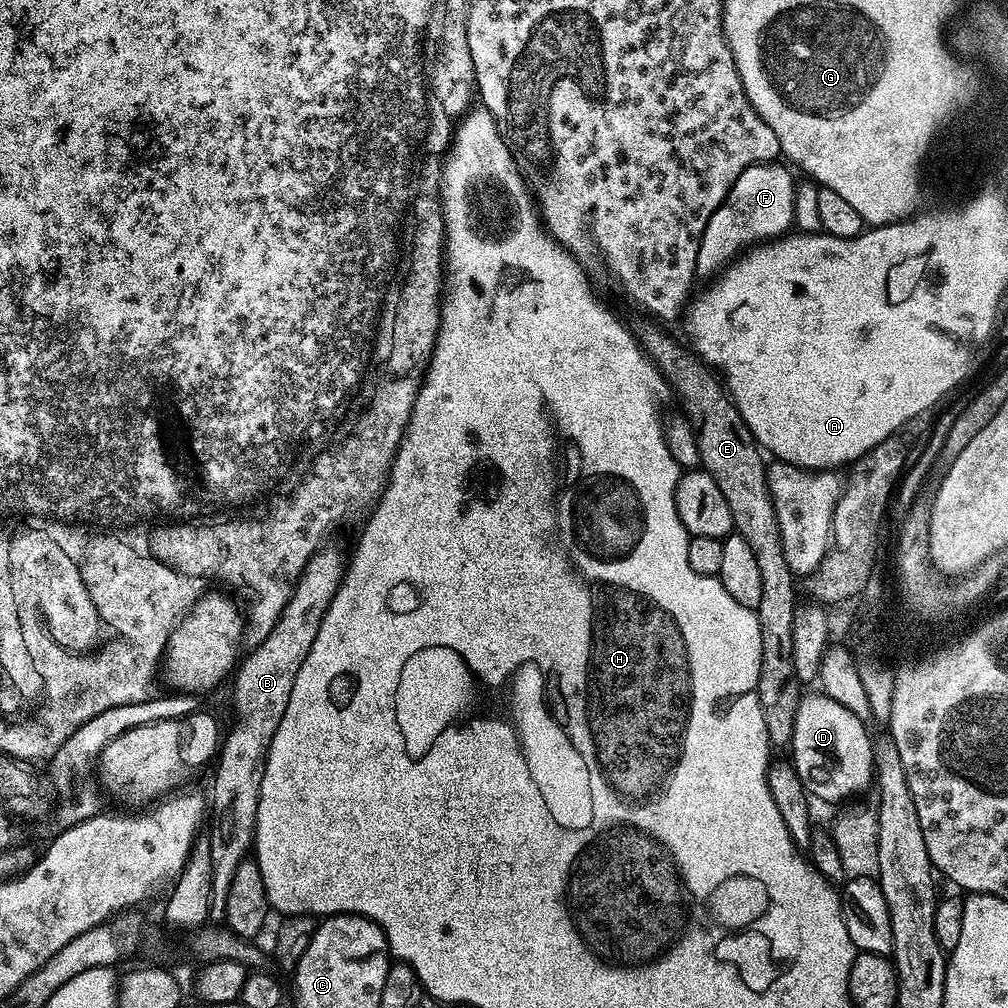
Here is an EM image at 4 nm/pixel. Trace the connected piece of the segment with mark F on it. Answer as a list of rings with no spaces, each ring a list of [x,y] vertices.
[[[769,162],[755,164],[746,170],[742,170],[742,174],[738,174],[738,182],[734,182],[730,194],[726,194],[722,206],[718,206],[718,210],[714,210],[710,222],[706,222],[706,230],[702,234],[698,246],[697,277],[703,278],[703,276],[712,275],[715,277],[717,274],[723,273],[745,250],[751,249],[753,246],[763,245],[765,242],[772,242],[784,236],[793,227],[797,181],[792,180],[793,169],[788,168],[783,168],[780,162]]]

